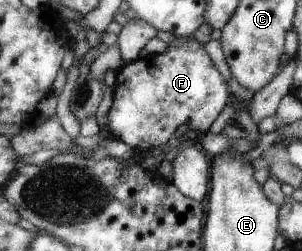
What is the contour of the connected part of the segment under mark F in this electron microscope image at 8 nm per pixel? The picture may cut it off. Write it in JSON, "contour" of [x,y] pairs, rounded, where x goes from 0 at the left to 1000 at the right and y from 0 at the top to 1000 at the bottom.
{"contour":[[[639,143],[632,151],[629,171],[566,167],[543,211],[474,215],[447,243],[411,255],[404,275],[387,283],[374,363],[377,410],[358,450],[358,522],[381,554],[434,586],[447,614],[497,606],[510,586],[550,578],[579,538],[583,514],[609,490],[629,498],[639,538],[685,530],[709,490],[709,474],[755,410],[755,371],[762,371],[755,339],[742,331],[735,299],[695,243],[679,195]]]}

